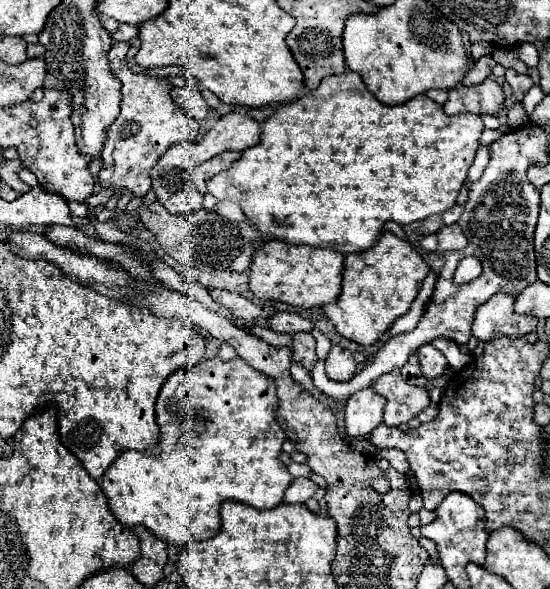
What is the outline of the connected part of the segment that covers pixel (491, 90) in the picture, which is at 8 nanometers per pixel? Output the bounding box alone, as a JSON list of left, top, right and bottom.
[444,78,504,116]

